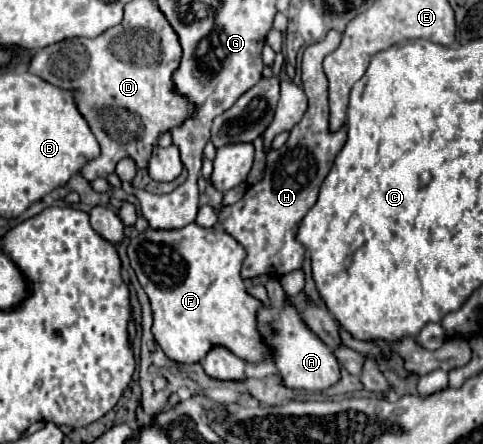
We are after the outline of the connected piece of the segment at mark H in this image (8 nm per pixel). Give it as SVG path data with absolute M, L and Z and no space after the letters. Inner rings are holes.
M331 30L323 40L311 44L303 52L301 80L303 90L309 98L309 108L305 116L293 126L289 140L279 150L267 152L263 180L253 184L239 202L223 206L219 210L219 224L227 234L231 234L247 252L241 268L241 276L285 276L299 270L303 264L305 248L297 242L297 228L309 208L315 204L319 186L323 184L327 172L333 166L335 156L345 144L347 126L337 132L329 132L329 106L327 106L327 76L323 72L323 58L331 54L341 42L341 34ZM269 170L269 172L267 172Z

